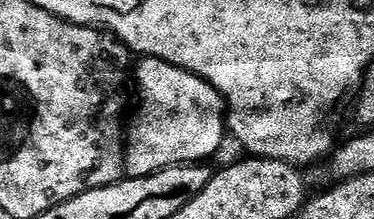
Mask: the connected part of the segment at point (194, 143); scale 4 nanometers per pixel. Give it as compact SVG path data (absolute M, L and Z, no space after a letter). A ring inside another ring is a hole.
M147 57L141 58L134 67L134 91L140 94L140 108L136 111L136 116L131 116L130 126L126 131L126 146L124 149L124 169L125 172L133 179L141 179L147 175L152 175L156 171L165 171L167 167L179 167L186 163L204 163L208 158L219 149L224 143L224 135L226 139L226 119L223 114L216 115L216 110L221 110L222 103L215 94L207 93L208 95L184 95L184 83L182 80L182 72L180 68L175 67L172 63L167 63L161 59L150 59Z

